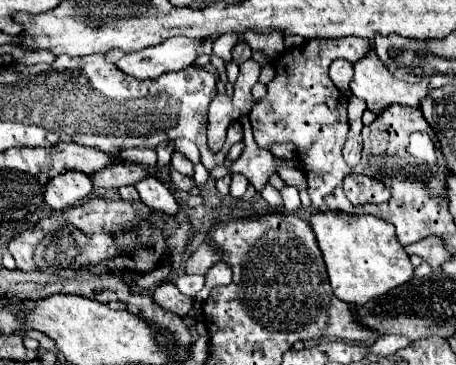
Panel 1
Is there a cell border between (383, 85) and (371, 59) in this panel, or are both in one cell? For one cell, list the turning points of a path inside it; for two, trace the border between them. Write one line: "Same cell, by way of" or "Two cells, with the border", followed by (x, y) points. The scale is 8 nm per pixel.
Same cell, by way of (373, 73)

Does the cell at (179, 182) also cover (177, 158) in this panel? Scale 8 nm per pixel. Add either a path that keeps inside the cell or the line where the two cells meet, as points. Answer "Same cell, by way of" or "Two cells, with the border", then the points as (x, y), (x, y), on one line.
Two cells, with the border (169, 167), (172, 167), (174, 170), (177, 170), (180, 174), (182, 174), (182, 176), (193, 177)

